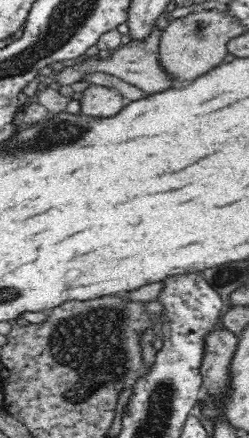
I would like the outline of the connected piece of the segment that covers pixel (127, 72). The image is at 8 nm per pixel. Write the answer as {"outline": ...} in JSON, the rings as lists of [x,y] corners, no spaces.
{"outline":[[[156,26],[153,31],[149,33],[147,39],[133,39],[127,45],[121,45],[121,47],[114,50],[110,57],[101,58],[100,60],[87,60],[83,63],[67,66],[58,72],[55,77],[51,78],[54,79],[53,81],[49,80],[47,83],[55,87],[60,85],[71,85],[76,81],[82,81],[85,74],[103,72],[118,77],[119,79],[151,94],[173,88],[177,85],[177,81],[175,81],[175,78],[171,78],[171,76],[165,72],[165,68],[159,64],[159,44],[161,34],[162,30],[159,30]]]}

